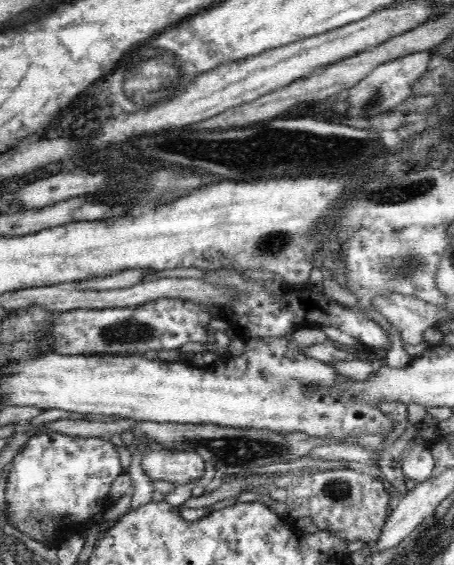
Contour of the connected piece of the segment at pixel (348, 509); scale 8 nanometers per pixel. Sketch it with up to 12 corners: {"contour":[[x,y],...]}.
{"contour":[[350,468],[224,483],[179,509],[242,492],[348,543],[378,542],[390,493]]}

